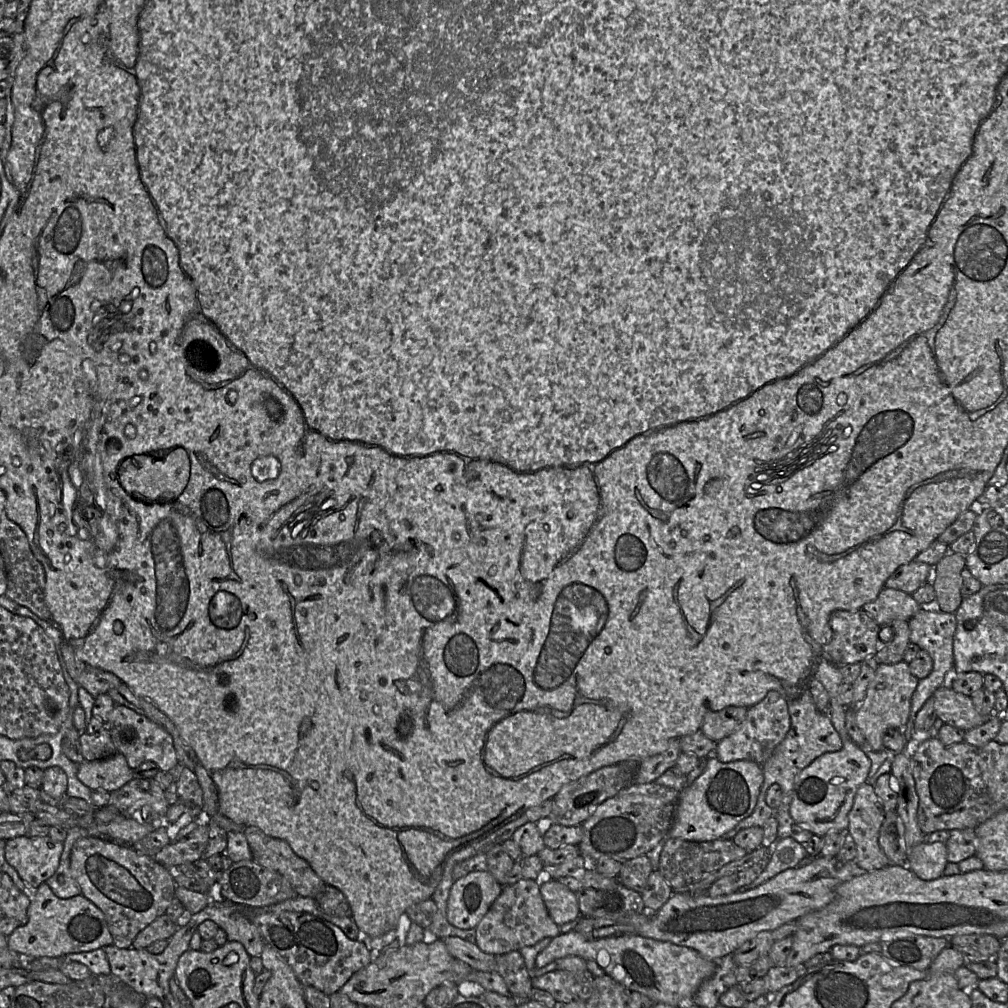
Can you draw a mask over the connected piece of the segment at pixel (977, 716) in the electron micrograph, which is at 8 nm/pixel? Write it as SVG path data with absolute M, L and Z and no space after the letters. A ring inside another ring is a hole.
M949 685L935 690L932 695L937 717L944 724L968 731L985 723L991 715L980 714L970 696L956 692Z

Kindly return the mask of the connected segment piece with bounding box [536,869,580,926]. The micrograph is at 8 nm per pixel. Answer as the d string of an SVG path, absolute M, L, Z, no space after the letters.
M544 869L540 872L536 882L540 886L540 893L548 914L558 926L569 923L580 915L575 892L557 879L552 879Z

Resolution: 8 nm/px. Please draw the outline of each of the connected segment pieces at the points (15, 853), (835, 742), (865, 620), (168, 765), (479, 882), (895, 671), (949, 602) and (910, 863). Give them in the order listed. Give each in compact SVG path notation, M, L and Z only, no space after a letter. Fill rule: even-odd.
M49 835L18 836L6 840L5 858L16 869L25 886L38 888L55 873L63 845Z
M809 689L805 690L799 698L787 701L787 703L791 726L785 739L774 749L771 757L762 764L764 781L756 806L749 817L739 822L719 839L733 839L739 831L752 826L763 827L775 811L766 803L766 793L772 784L777 783L781 786L782 799L785 799L786 793L788 793L788 801L792 801L795 779L800 772L822 754L842 749L843 743L840 735L834 728L829 715L817 709Z
M863 609L857 611L837 610L830 617L830 626L834 630L831 640L823 646L823 657L838 666L862 663L874 657L878 650L878 632L880 626Z
M116 705L108 715L105 728L110 732L117 751L125 756L130 768L136 769L146 761L156 763L162 771L178 771L181 767L172 736L146 716L124 705Z
M489 871L471 872L459 878L448 897L448 922L460 929L475 929L502 890Z
M903 660L895 664L879 664L875 675L870 682L866 696L856 708L856 723L864 734L867 746L873 751L885 749L883 745L883 736L887 729L897 728L904 730L911 711L911 700L915 692L919 679L915 677L909 669L909 664Z
M948 552L934 567L933 587L936 603L930 608L945 613L955 613L962 603L961 572L966 567L966 557Z
M926 839L908 850L906 866L921 879L934 880L944 875L947 854L945 843L931 843Z

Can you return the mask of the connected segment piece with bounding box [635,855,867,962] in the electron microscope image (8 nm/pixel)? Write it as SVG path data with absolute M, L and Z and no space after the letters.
M818 856L803 867L787 869L760 886L743 893L711 897L707 893L677 893L635 934L671 942L697 951L716 962L733 952L762 931L773 931L783 924L797 921L803 915L819 910L834 898L838 885L867 871L855 861L842 863L836 856Z

